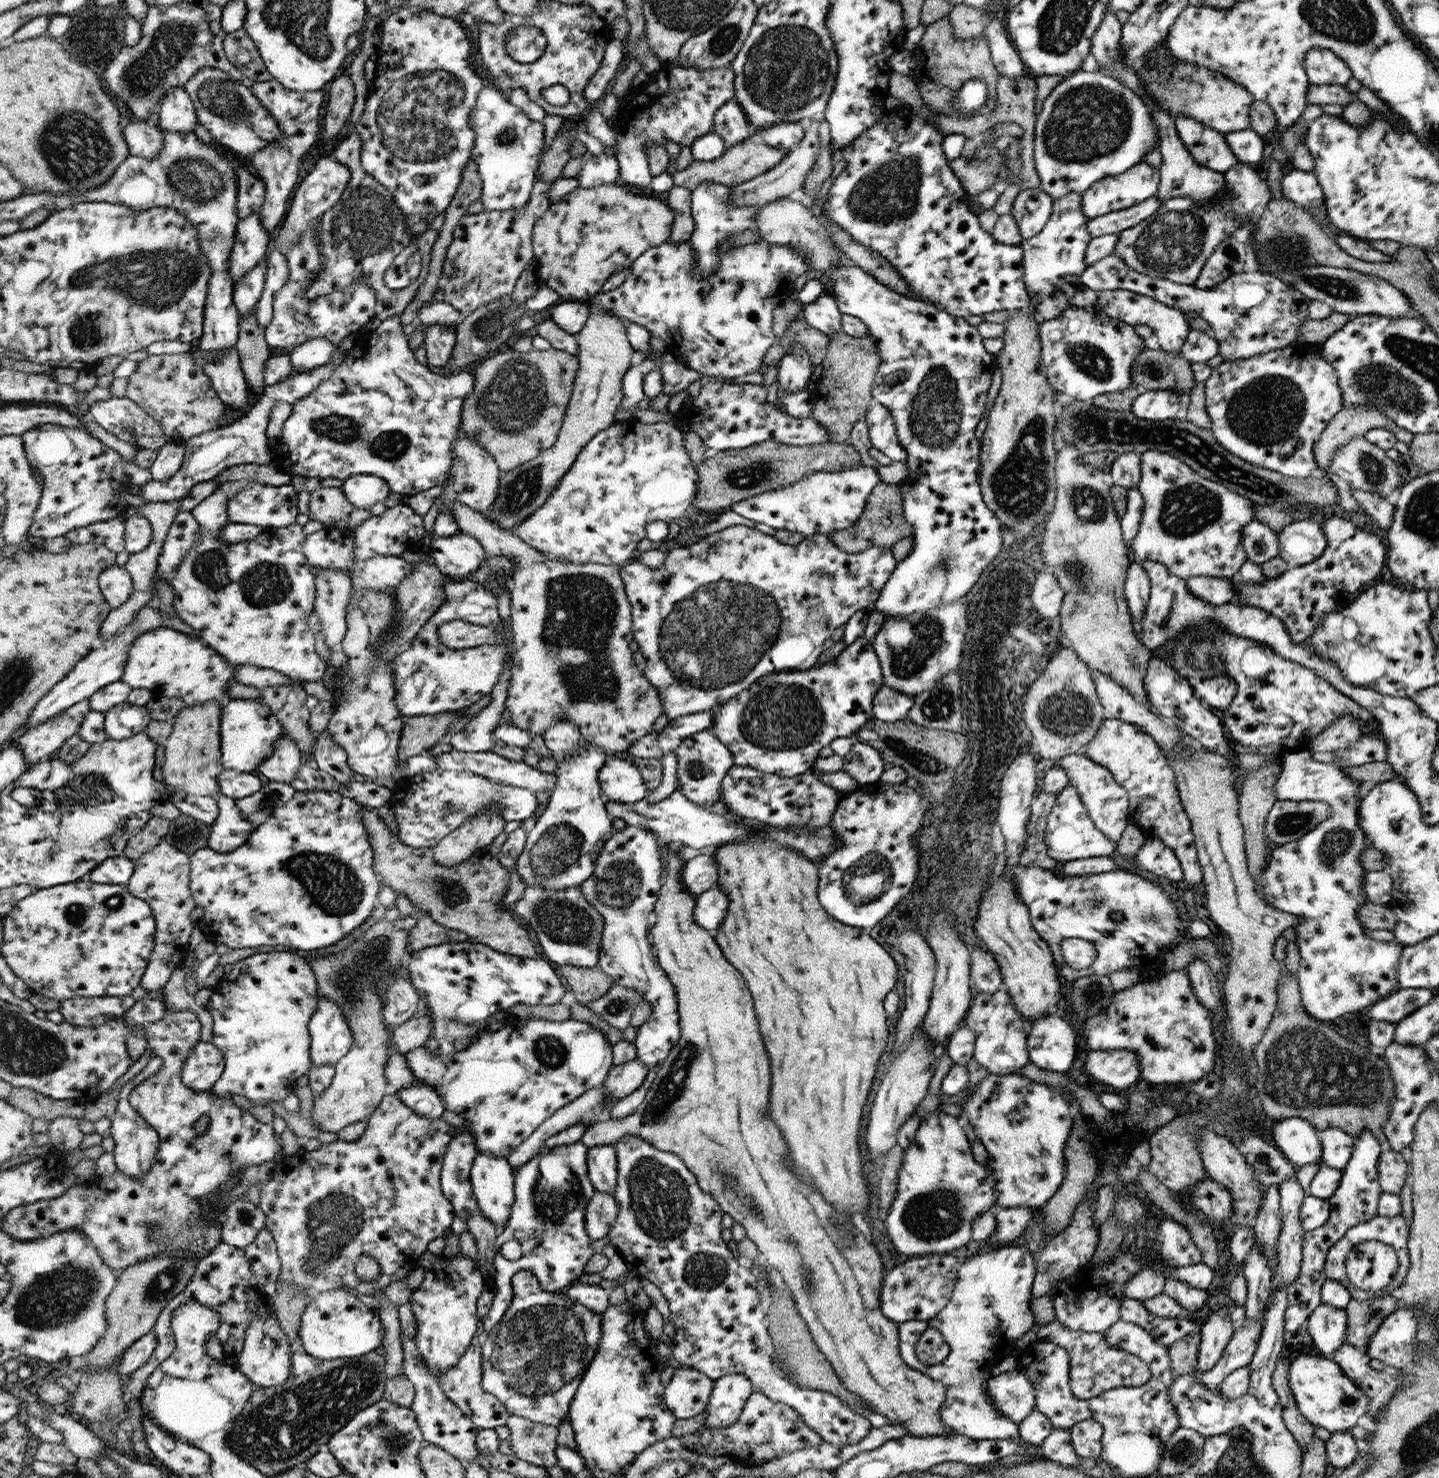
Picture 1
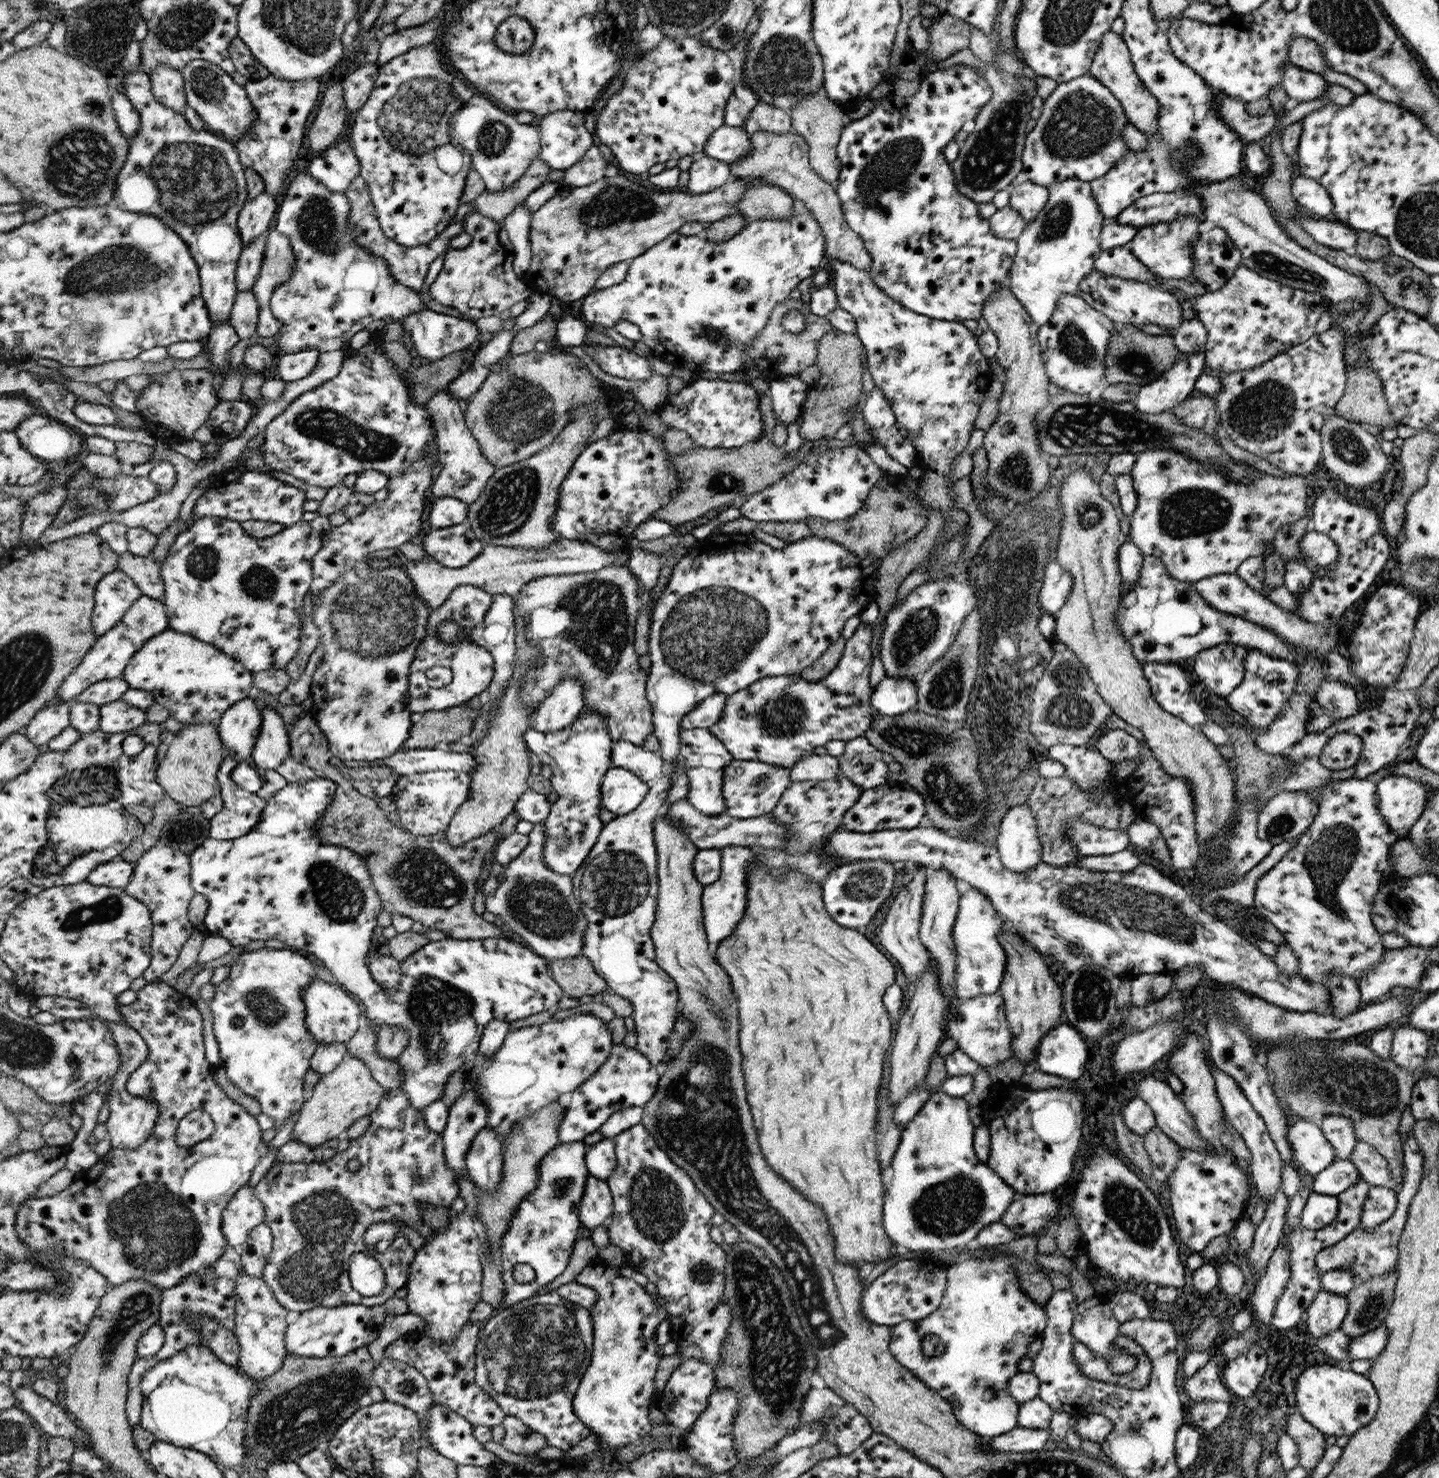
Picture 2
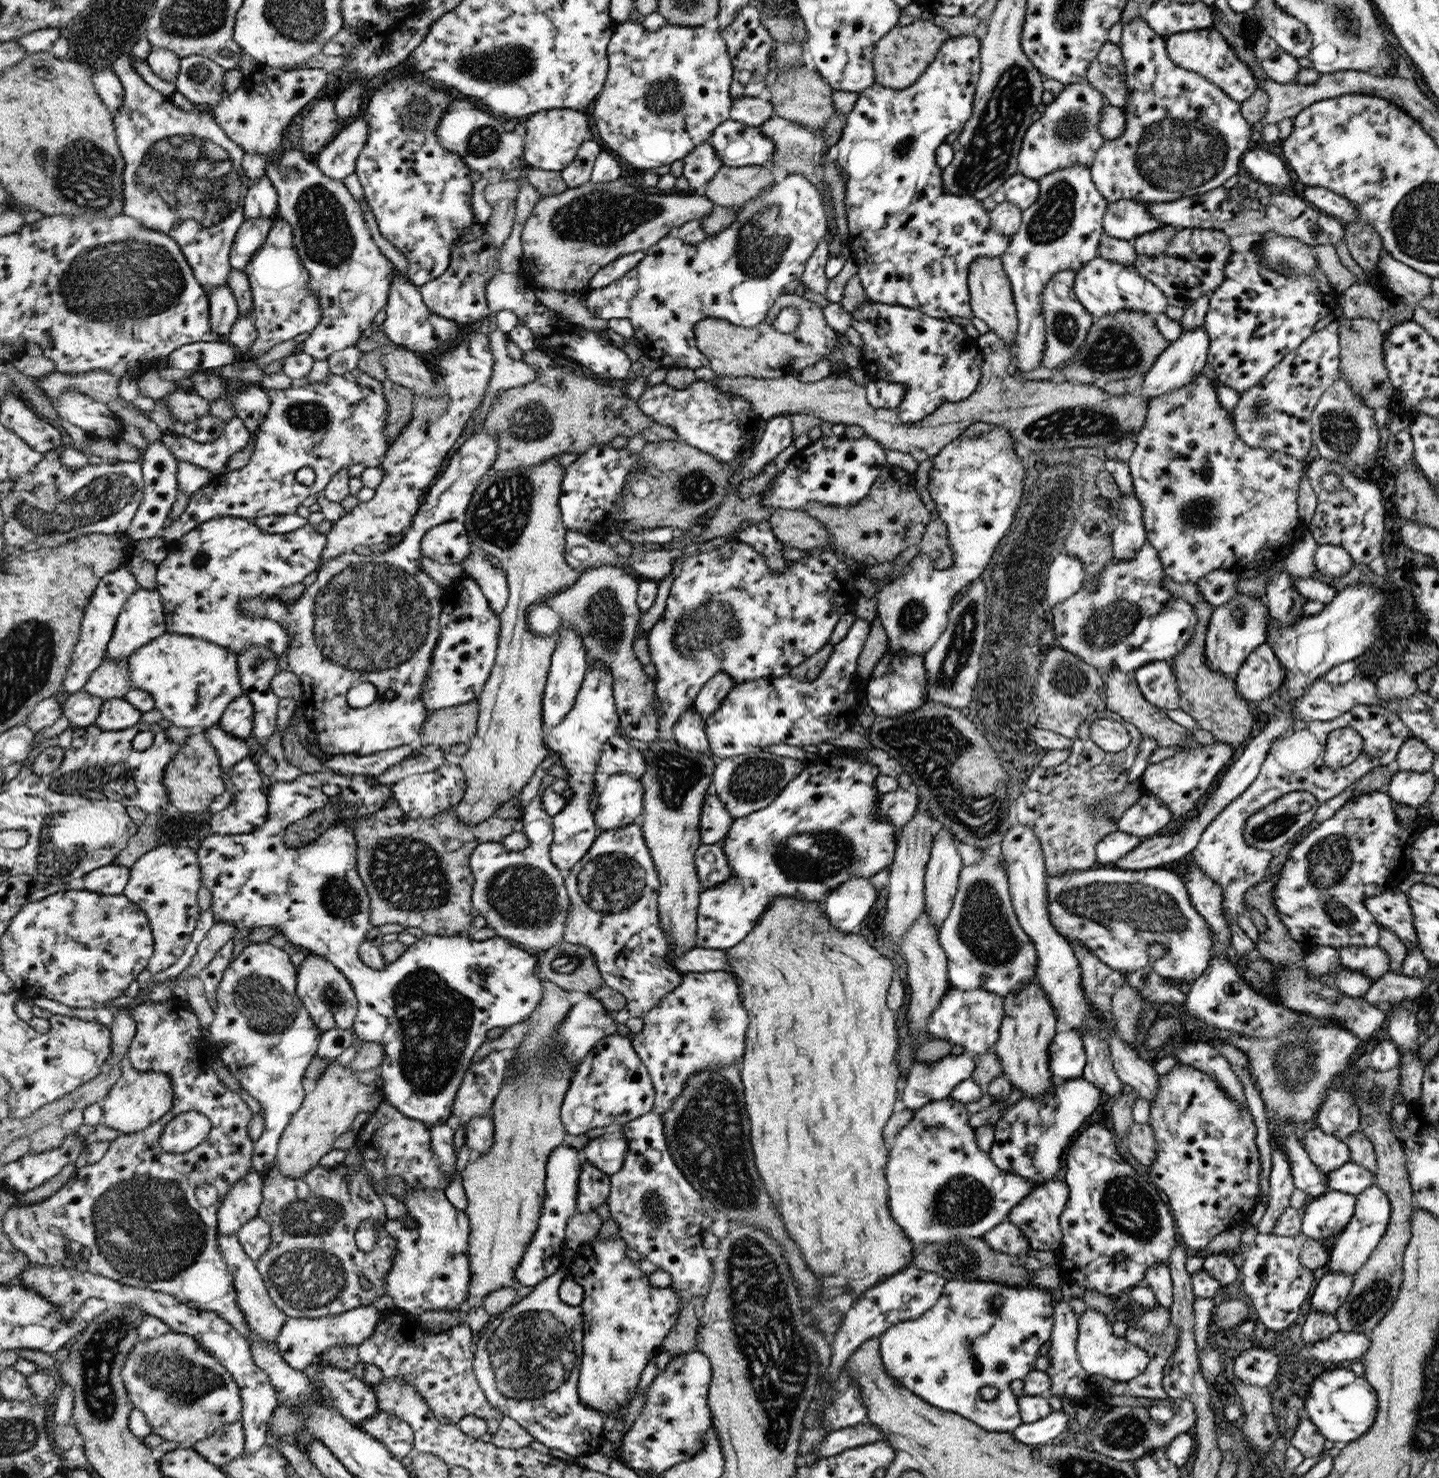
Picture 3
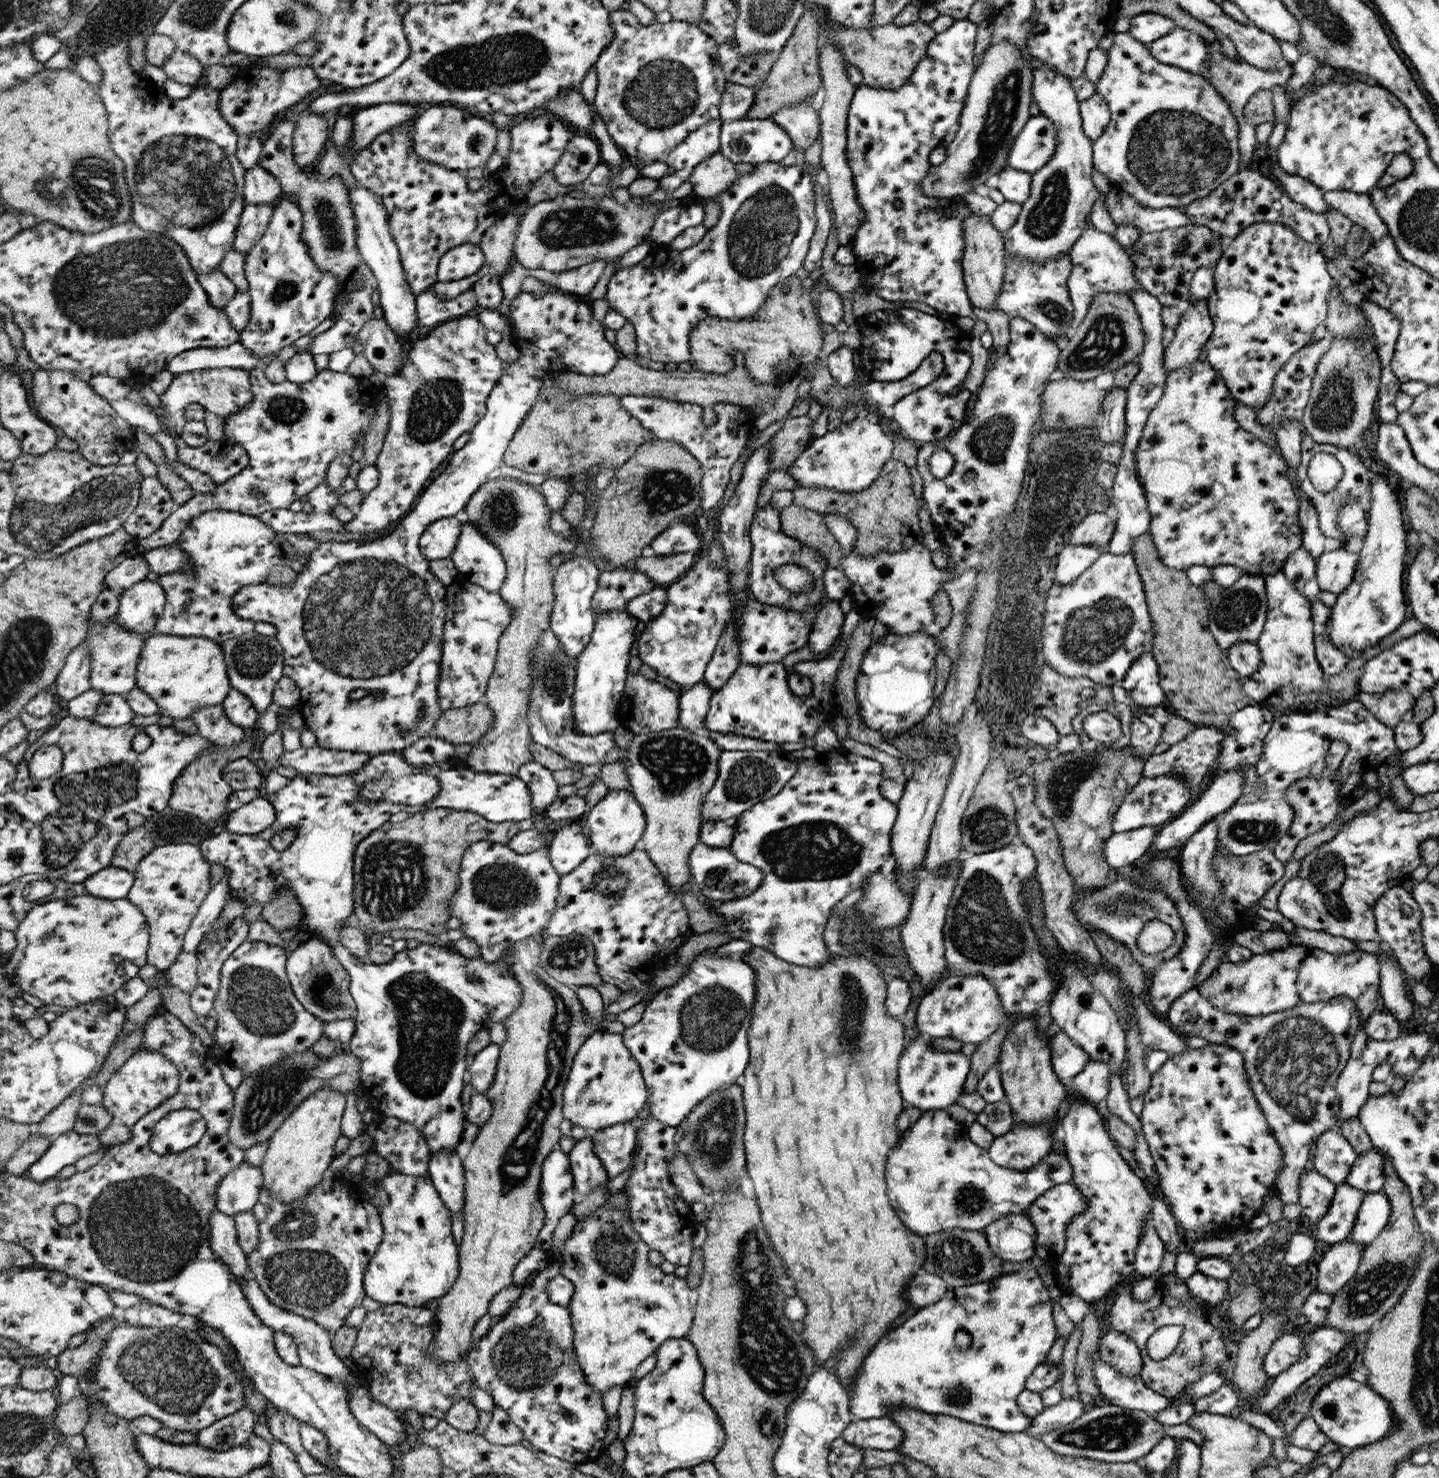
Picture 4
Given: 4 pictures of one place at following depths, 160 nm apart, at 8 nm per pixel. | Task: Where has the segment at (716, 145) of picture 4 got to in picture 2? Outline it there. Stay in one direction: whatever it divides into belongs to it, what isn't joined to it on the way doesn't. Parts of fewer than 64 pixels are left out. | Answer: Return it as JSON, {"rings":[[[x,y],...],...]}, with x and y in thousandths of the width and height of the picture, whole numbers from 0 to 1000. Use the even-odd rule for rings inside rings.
{"rings":[[[489,104],[484,106],[478,116],[479,123],[475,129],[479,132],[493,131],[509,121],[507,111]]]}

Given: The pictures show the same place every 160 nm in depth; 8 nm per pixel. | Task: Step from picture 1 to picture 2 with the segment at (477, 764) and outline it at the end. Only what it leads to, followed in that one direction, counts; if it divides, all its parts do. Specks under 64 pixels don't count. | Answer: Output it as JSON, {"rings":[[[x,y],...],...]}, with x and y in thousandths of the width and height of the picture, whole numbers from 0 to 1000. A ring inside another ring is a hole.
{"rings":[[[302,506],[277,507],[277,509],[263,516],[268,517],[278,525],[300,522],[314,521],[315,522],[329,522],[331,514],[326,509],[309,509]]]}

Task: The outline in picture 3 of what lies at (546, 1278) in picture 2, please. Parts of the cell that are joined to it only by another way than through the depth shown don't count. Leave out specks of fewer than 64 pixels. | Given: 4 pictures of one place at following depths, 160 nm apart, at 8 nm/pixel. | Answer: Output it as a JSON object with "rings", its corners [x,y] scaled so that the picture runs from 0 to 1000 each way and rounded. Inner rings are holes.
{"rings":[[[388,775],[382,783],[379,796],[379,820],[374,826],[374,832],[370,840],[366,844],[359,858],[359,865],[363,870],[370,871],[387,861],[391,853],[391,831],[393,835],[393,828],[395,828],[396,824],[400,821],[404,791],[404,783],[402,783],[399,776]]]}

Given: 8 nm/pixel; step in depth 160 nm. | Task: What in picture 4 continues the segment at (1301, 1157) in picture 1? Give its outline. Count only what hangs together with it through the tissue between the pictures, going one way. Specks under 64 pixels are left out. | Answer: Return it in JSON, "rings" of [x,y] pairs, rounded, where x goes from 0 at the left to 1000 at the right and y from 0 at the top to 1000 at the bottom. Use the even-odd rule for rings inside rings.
{"rings":[[[930,764],[921,765],[915,771],[911,789],[928,802],[935,800],[944,781]]]}

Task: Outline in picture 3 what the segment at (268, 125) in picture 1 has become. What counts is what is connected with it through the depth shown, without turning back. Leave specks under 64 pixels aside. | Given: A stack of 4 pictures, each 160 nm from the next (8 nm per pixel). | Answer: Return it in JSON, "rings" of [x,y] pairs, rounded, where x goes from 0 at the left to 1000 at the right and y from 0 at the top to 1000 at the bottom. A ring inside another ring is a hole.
{"rings":[[[131,38],[126,40],[123,58],[133,70],[148,77],[148,74],[158,62],[156,60],[156,49],[154,45],[143,38]]]}

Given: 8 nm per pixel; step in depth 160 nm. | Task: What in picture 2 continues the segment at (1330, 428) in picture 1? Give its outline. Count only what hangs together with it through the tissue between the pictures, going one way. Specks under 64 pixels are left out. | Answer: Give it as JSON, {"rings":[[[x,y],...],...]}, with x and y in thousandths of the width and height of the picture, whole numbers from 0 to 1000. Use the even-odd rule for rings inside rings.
{"rings":[[[936,248],[935,267],[928,273],[928,280],[941,286],[970,290],[972,286],[965,278],[960,258],[954,250]]]}

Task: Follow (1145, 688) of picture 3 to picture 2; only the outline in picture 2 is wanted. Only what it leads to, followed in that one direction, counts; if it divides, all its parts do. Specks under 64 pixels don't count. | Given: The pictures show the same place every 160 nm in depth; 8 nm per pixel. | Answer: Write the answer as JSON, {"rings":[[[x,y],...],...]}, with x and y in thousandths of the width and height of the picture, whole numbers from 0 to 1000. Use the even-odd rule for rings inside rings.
{"rings":[[[796,449],[794,452],[802,474],[828,493],[840,488],[835,475],[828,472],[827,460],[818,449]]]}

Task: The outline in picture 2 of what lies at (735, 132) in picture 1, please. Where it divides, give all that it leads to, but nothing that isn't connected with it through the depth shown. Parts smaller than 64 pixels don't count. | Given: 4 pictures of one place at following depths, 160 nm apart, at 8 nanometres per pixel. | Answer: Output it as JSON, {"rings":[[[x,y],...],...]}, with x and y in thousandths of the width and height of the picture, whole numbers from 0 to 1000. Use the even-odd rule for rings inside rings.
{"rings":[[[515,53],[511,58],[511,61],[504,72],[504,84],[516,87],[521,76],[527,70],[525,63]]]}

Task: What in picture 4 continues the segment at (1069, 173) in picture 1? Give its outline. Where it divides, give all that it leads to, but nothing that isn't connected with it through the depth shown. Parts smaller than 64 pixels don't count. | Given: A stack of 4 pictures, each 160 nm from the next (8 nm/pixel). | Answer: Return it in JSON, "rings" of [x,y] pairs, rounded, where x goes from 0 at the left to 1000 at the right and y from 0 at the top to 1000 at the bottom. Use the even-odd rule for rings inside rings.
{"rings":[[[727,78],[716,80],[706,95],[700,107],[700,113],[714,116],[723,116],[732,107],[735,100],[735,87]]]}

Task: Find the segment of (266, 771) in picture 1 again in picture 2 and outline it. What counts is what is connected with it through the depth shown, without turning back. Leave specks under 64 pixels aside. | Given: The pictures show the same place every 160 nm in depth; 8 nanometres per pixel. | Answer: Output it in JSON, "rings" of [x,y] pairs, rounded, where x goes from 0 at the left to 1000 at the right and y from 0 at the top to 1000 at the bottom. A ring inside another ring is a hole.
{"rings":[[[183,476],[180,477],[183,483],[183,491],[177,504],[176,517],[181,522],[192,521],[202,510],[201,496],[192,480]]]}

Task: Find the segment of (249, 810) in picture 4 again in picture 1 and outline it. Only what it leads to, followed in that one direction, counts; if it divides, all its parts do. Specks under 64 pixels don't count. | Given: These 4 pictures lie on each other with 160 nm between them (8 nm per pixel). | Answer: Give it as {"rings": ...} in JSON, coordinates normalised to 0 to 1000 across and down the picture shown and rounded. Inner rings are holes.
{"rings":[[[153,537],[150,541],[152,551],[147,558],[144,572],[150,576],[161,576],[171,570],[176,560],[167,551],[162,540]]]}

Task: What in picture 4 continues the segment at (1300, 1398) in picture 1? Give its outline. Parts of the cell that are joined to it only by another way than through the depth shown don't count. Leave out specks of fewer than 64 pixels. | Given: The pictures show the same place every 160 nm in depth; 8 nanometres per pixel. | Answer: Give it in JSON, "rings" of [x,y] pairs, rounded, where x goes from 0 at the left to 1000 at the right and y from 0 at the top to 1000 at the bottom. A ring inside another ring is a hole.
{"rings":[[[930,932],[921,936],[912,946],[910,957],[924,975],[939,980],[946,980],[959,974],[971,964],[966,949],[950,936],[939,932]]]}

